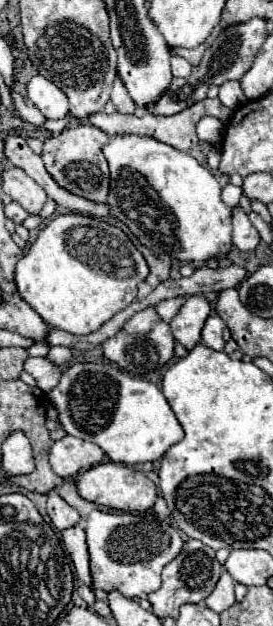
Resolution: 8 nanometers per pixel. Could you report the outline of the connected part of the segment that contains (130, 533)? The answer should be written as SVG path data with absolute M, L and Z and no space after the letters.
M93 510L87 518L85 532L95 588L105 592L117 588L123 596L129 598L147 598L147 594L157 590L161 586L163 566L169 564L183 548L179 530L175 530L171 524L159 522L151 512L113 514Z

